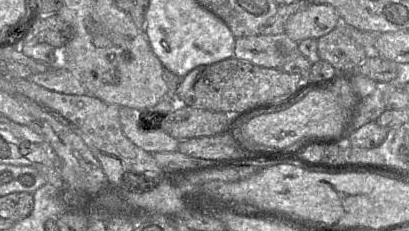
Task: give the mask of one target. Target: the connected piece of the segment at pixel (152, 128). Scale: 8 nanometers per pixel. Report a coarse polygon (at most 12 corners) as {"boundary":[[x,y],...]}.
{"boundary":[[118,107],[126,137],[153,154],[175,152],[179,140],[160,121],[143,121],[144,111]]}

